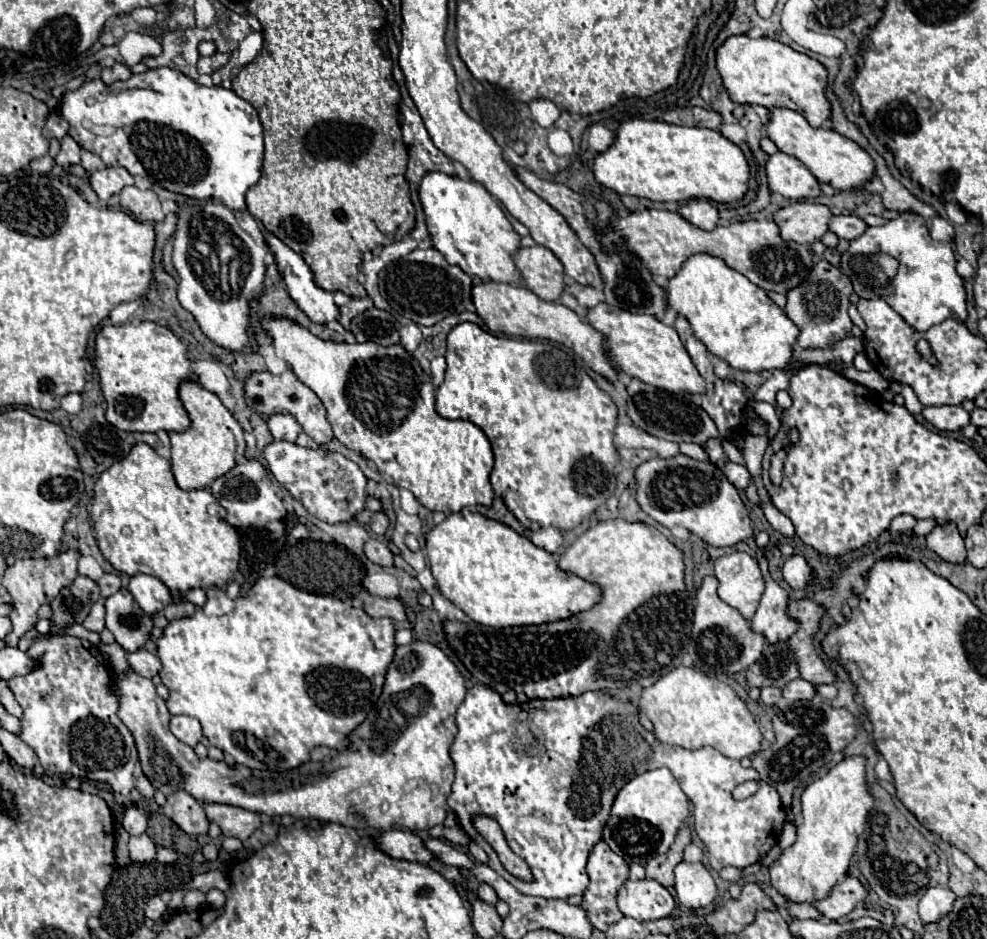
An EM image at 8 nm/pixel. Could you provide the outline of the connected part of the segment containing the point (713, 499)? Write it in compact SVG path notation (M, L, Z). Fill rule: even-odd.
M684 454L674 458L650 458L634 472L640 508L666 528L682 526L710 546L734 546L752 536L752 520L748 508L740 500L740 492L726 480L712 462L692 460Z

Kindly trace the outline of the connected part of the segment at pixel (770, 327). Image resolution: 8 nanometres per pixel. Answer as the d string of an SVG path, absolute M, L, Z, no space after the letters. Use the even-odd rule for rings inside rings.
M708 254L690 256L666 284L668 306L686 318L692 334L708 348L708 354L728 362L736 370L782 370L792 356L798 328L762 288Z

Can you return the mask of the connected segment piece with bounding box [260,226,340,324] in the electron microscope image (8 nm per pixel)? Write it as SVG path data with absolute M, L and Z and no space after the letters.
M260 226L260 230L262 230L266 244L270 246L272 254L276 258L276 264L278 264L278 270L280 270L284 282L286 282L288 294L298 304L298 308L316 324L338 322L340 310L334 304L332 294L314 284L312 272L306 266L306 262L302 260L302 256L292 252L278 238L268 236L262 226Z

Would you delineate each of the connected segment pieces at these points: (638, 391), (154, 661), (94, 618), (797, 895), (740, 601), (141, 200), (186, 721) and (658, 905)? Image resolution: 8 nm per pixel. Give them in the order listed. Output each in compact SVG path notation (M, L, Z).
M636 378L630 380L630 384L626 386L628 390L628 400L626 400L626 410L630 420L642 428L644 432L662 438L662 440L670 440L670 442L694 442L694 444L704 444L710 436L716 436L716 426L710 420L708 414L704 414L704 410L692 402L688 402L684 396L680 394L672 394L660 388L654 388L650 384L644 384Z
M144 648L128 654L128 662L130 662L132 670L136 670L138 674L144 674L144 678L154 678L162 668L162 662L158 660L158 656L150 654Z
M102 600L92 604L92 610L86 616L86 620L82 622L82 626L86 630L92 630L92 632L102 632L104 630L104 602Z
M852 756L852 758L844 758L840 764L836 764L824 778L812 782L804 794L802 794L802 826L796 828L796 842L786 848L780 858L776 862L772 862L770 870L770 882L772 886L790 902L816 902L816 898L824 898L824 894L828 894L828 890L832 890L832 886L838 884L840 878L846 876L852 856L854 856L854 848L856 848L856 840L858 834L864 832L864 824L868 818L868 812L872 808L872 796L868 794L866 788L866 770L864 770L864 758L862 756Z
M734 552L716 560L714 576L718 578L718 596L740 614L752 620L764 592L758 562L746 552Z
M126 186L120 192L120 206L128 208L138 222L164 222L160 200L152 190L138 190L136 186Z
M172 716L170 718L170 732L180 738L188 746L196 746L202 738L202 728L196 718L190 716Z
M626 880L618 890L618 908L638 922L670 916L676 902L670 892L652 880Z

